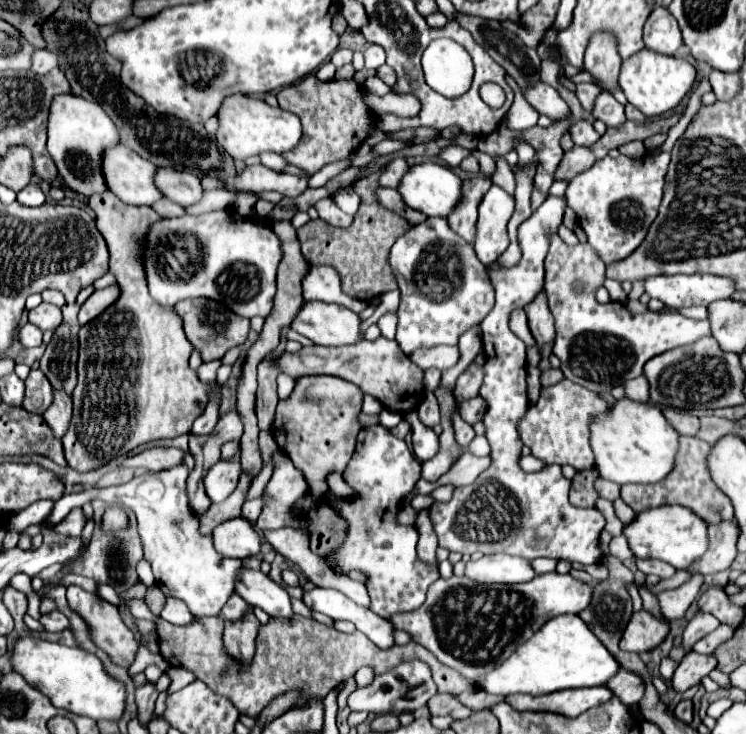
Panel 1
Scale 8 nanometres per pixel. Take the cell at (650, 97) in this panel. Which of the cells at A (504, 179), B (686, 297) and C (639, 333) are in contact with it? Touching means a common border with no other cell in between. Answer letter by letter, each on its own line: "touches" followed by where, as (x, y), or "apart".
A: apart
B: apart
C: apart

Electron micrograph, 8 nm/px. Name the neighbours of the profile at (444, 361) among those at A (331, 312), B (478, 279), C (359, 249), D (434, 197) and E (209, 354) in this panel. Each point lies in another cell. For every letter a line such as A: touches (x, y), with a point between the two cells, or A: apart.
A: apart
B: touches (432, 347)
C: apart
D: apart
E: apart

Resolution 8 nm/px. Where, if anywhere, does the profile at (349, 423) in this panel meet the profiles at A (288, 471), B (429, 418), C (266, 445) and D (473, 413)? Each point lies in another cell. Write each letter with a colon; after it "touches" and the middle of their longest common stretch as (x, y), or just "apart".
A: touches (297, 468)
B: apart
C: touches (274, 439)
D: apart

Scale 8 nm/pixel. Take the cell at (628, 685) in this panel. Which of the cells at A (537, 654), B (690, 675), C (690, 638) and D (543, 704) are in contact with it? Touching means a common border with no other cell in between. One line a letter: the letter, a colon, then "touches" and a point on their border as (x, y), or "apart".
A: touches (613, 676)
B: apart
C: apart
D: touches (611, 690)

